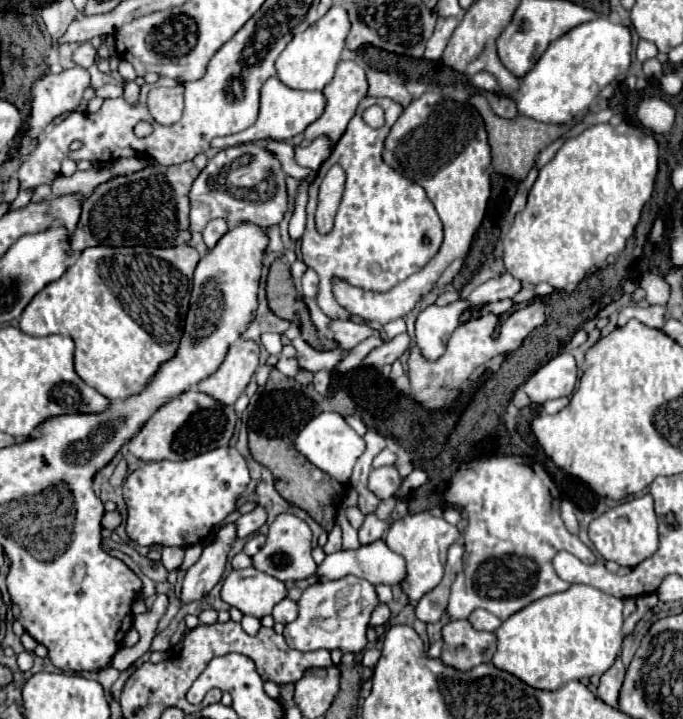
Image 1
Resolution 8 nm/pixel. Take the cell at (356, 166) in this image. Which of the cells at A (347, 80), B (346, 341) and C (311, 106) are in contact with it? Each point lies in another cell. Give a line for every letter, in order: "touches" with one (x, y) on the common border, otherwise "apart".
A: touches (351, 118)
B: touches (341, 319)
C: apart

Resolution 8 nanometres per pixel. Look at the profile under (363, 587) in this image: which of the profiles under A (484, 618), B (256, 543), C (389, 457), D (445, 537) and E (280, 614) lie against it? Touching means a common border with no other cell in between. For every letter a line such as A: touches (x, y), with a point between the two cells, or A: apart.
A: apart
B: apart
C: apart
D: apart
E: touches (295, 616)

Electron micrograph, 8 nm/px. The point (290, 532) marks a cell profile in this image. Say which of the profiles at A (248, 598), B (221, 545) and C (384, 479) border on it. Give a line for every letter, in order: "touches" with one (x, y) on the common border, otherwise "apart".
A: touches (268, 574)
B: apart
C: apart

